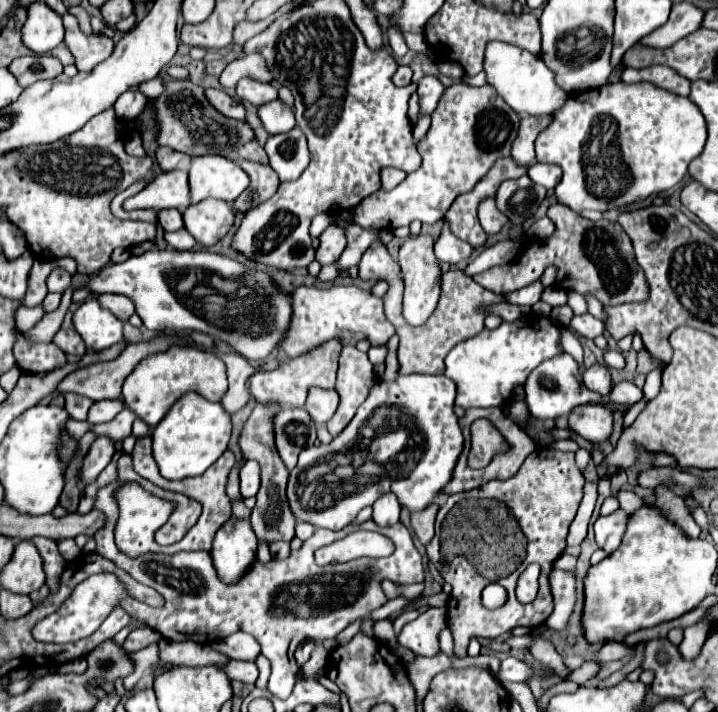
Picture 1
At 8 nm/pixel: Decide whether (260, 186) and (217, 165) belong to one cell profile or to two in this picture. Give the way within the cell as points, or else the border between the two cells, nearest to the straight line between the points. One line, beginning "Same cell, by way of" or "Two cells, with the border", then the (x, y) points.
Two cells, with the border (233, 203), (240, 197), (240, 194), (243, 194), (248, 189), (251, 182), (248, 174), (239, 165), (239, 161)

